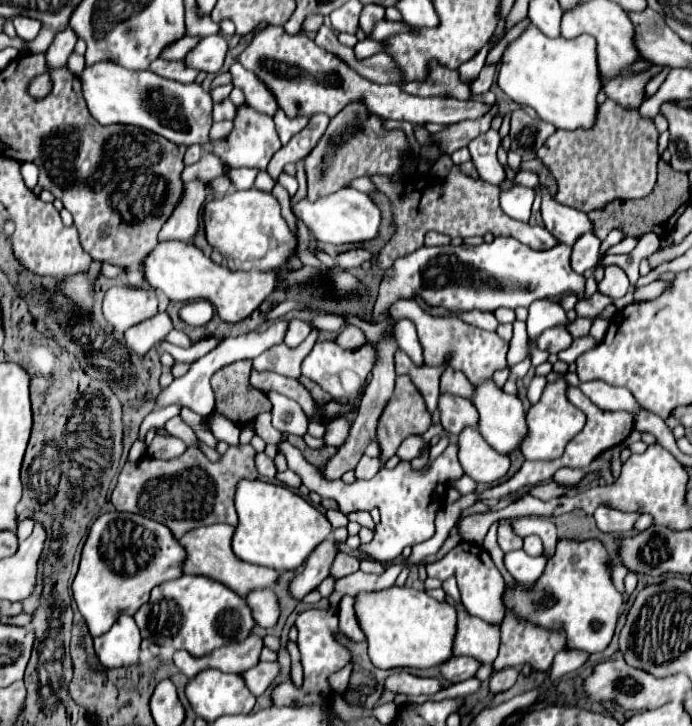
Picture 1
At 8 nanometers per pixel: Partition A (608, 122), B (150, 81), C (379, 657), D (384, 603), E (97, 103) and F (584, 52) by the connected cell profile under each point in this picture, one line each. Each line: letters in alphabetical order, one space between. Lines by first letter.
A
B E
C D
F

